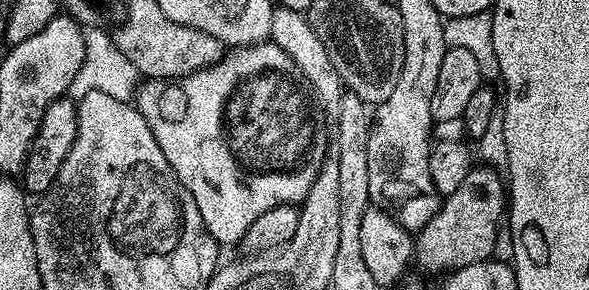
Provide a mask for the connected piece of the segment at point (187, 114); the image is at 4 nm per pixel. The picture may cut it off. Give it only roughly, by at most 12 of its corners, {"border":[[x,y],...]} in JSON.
{"border":[[296,63],[136,90],[222,247],[305,201],[326,125]]}

